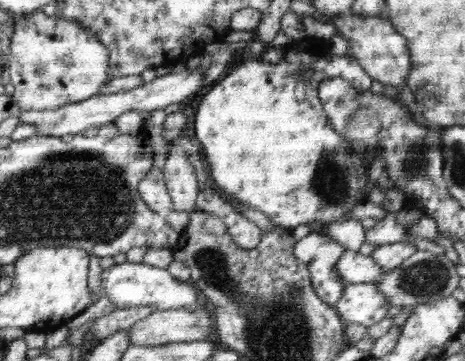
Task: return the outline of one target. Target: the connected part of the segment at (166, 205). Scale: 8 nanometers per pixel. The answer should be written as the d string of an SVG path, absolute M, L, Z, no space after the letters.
M153 168L151 172L140 182L138 188L140 197L146 205L156 213L170 212L172 205L172 197L168 191L164 173L158 168Z

